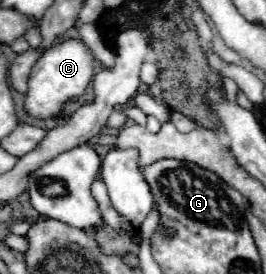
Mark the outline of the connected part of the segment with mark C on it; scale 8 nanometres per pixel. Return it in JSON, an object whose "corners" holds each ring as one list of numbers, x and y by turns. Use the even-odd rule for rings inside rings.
{"corners":[[65,38,51,46,39,62,33,66,29,76,29,92,25,98,25,110,27,114,35,118,53,118,61,112,61,106,75,96,81,96,87,88,87,84,93,78,95,70,95,56,89,50,89,46,83,40,77,38]]}

